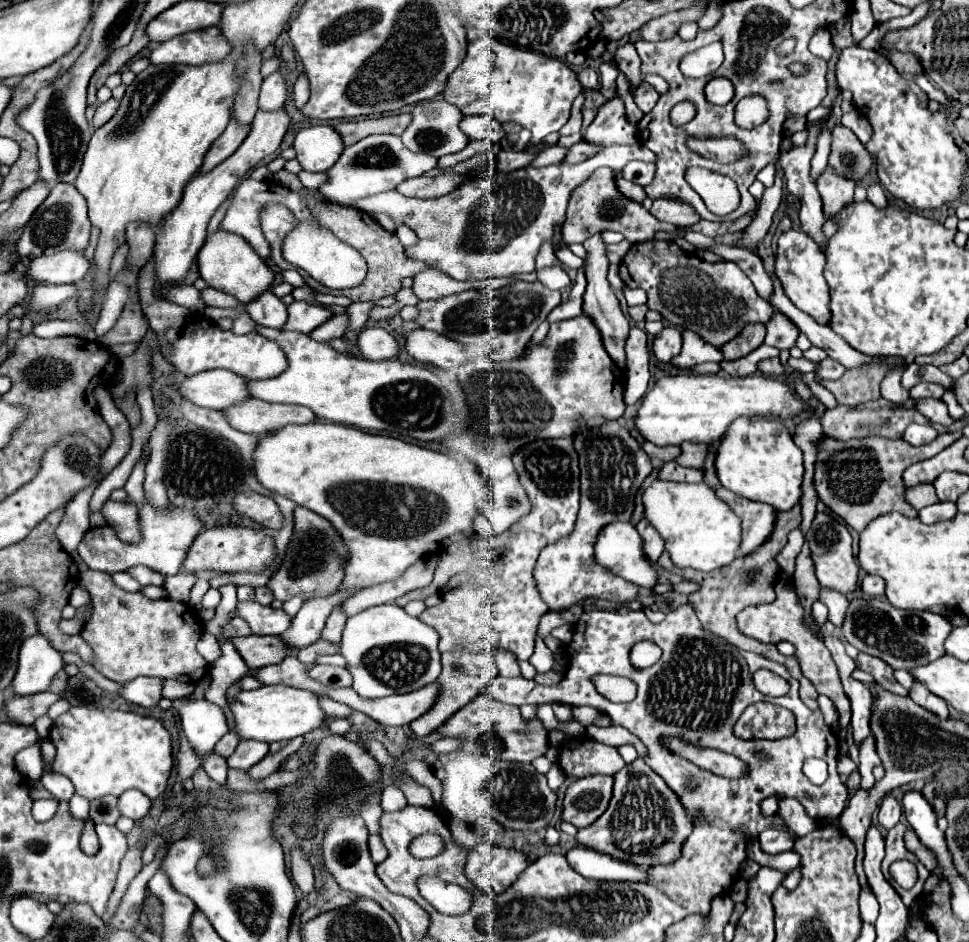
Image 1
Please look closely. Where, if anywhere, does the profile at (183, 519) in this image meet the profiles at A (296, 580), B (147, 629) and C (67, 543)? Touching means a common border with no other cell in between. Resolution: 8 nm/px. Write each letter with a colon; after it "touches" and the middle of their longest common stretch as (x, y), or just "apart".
A: apart
B: touches (100, 571)
C: touches (81, 540)

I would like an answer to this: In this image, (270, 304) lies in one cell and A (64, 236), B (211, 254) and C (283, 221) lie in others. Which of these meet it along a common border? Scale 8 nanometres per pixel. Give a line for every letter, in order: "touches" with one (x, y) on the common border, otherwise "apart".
A: apart
B: touches (256, 297)
C: apart

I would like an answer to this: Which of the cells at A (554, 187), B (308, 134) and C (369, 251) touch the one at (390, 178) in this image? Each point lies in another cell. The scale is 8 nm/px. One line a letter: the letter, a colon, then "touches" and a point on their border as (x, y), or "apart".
A: touches (372, 195)
B: touches (336, 161)
C: touches (335, 202)

